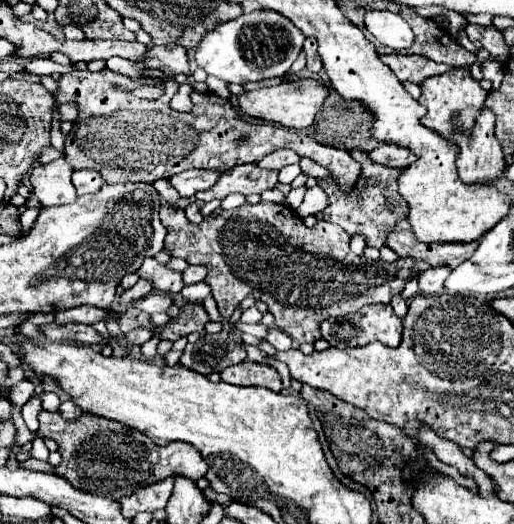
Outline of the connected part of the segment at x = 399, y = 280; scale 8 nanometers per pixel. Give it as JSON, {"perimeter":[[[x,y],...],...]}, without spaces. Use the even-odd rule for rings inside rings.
{"perimeter":[[[259,202],[255,206],[243,204],[233,210],[217,208],[211,216],[203,218],[201,224],[191,224],[185,218],[181,208],[171,204],[163,204],[161,208],[161,222],[167,228],[165,250],[175,256],[183,258],[189,264],[201,264],[207,268],[205,282],[211,286],[211,296],[217,302],[217,308],[223,318],[229,318],[237,304],[251,296],[261,300],[269,306],[269,312],[275,316],[279,330],[289,334],[297,342],[309,342],[321,338],[321,322],[327,318],[347,316],[367,304],[375,302],[391,302],[391,298],[403,290],[405,282],[415,274],[425,272],[431,268],[425,262],[417,262],[411,258],[399,258],[393,264],[383,260],[369,260],[365,256],[357,256],[349,248],[349,240],[345,238],[345,230],[331,222],[317,222],[311,230],[301,222],[301,218],[285,204],[271,204]]]}

